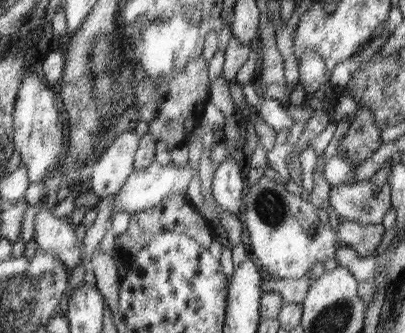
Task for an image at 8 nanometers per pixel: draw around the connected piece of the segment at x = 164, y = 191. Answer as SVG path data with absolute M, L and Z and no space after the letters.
M155 160L152 161L150 167L140 169L140 171L135 169L132 174L130 174L130 177L126 178L126 184L122 185L122 189L120 189L118 193L114 193L114 210L112 210L112 213L109 215L106 233L99 243L100 250L113 257L113 247L116 234L112 229L111 223L115 214L127 212L132 216L135 213L147 209L161 207L161 203L166 199L174 198L176 196L186 197L188 183L190 183L195 170L198 171L198 166L191 165L189 161L185 166L179 167L172 162L163 166Z

